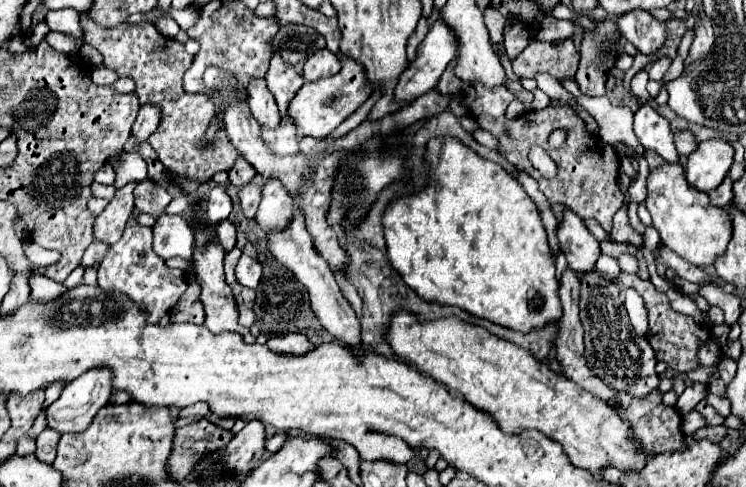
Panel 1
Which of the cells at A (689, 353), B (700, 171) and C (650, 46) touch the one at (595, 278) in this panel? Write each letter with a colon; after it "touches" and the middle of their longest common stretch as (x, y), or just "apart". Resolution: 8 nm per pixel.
A: touches (652, 348)
B: apart
C: apart

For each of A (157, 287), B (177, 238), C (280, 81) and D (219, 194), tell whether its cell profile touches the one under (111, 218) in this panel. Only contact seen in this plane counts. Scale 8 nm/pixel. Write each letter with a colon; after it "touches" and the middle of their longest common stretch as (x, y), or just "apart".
A: touches (124, 230)
B: apart
C: apart
D: apart

